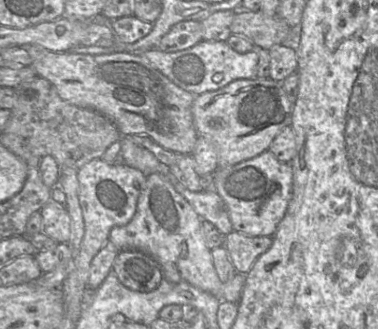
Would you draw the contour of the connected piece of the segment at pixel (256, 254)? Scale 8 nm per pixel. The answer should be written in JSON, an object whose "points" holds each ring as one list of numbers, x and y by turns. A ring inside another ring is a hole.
{"points":[[233,230,226,235,224,247,237,272,247,274,272,243,272,236,250,236]]}

